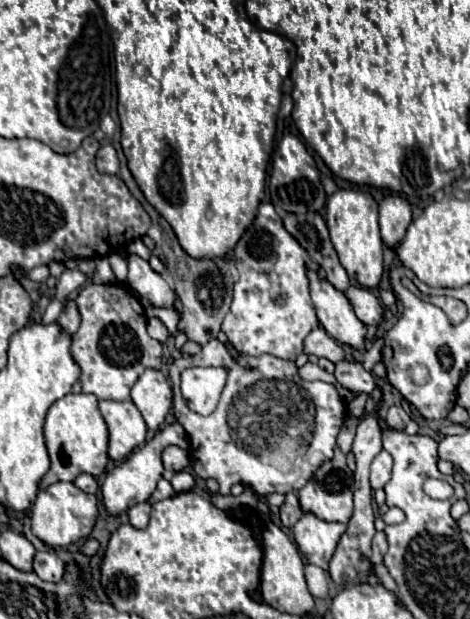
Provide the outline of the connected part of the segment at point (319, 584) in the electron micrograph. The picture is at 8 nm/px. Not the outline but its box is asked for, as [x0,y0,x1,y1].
[304,565,328,599]

